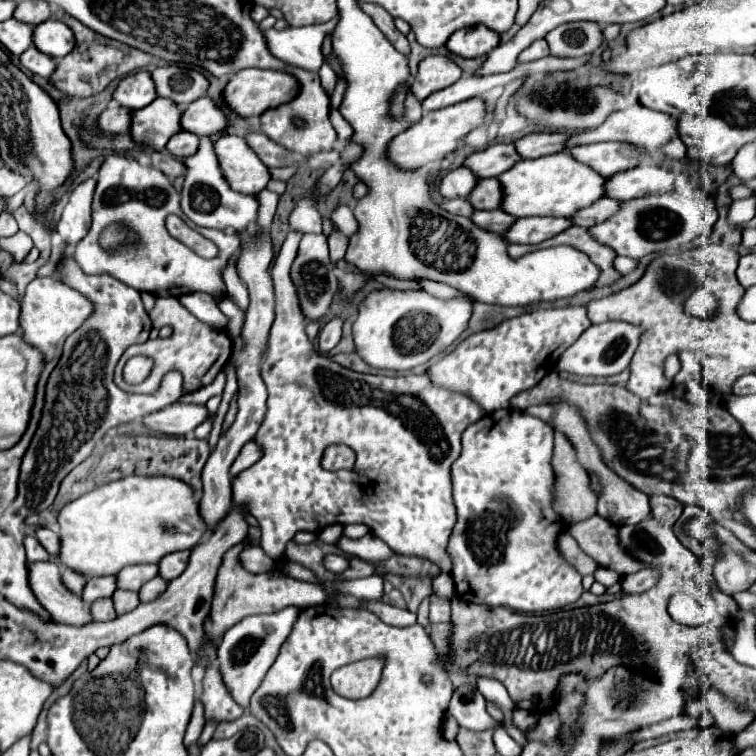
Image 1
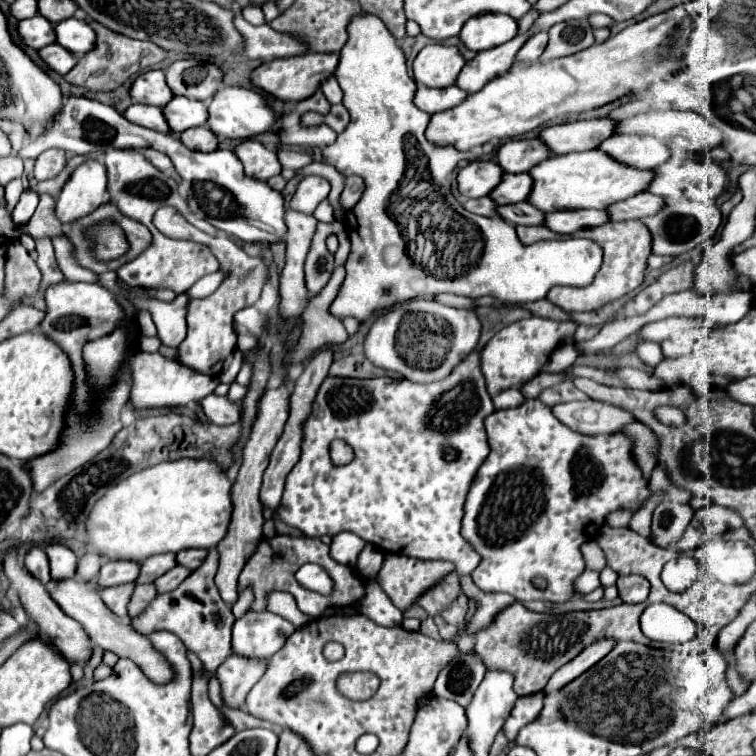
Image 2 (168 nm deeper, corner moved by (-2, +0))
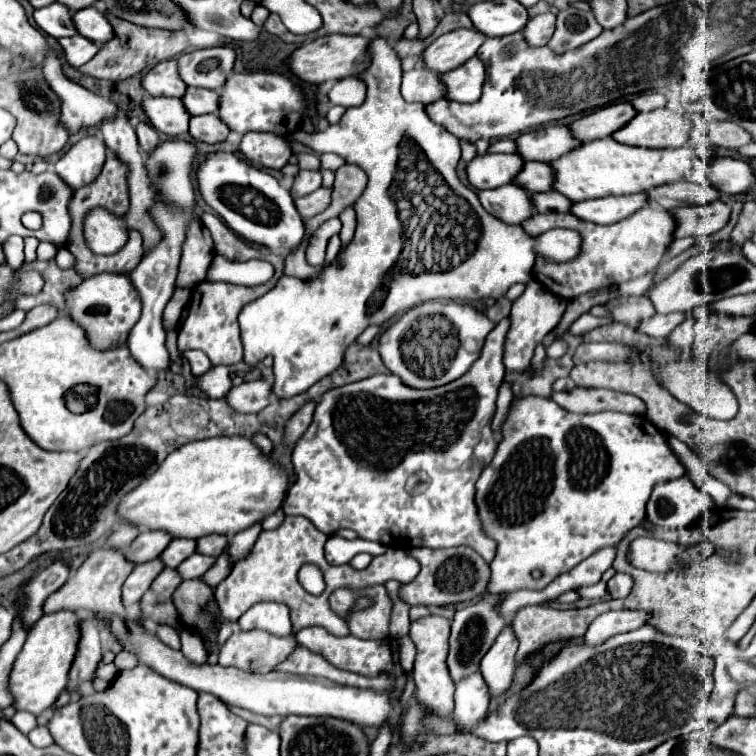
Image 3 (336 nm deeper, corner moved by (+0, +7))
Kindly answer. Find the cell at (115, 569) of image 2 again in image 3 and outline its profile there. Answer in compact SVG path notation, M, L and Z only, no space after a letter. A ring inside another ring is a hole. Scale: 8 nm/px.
M140 532L138 538L124 550L124 556L132 560L132 564L144 564L148 560L154 560L160 556L160 552L168 546L172 540L170 534L166 532Z

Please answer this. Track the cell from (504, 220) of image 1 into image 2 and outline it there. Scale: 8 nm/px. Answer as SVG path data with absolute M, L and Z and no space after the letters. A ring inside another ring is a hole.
M528 201L504 205L500 211L500 217L506 221L512 221L516 225L542 225L546 221L546 213L540 211L538 207L530 205Z

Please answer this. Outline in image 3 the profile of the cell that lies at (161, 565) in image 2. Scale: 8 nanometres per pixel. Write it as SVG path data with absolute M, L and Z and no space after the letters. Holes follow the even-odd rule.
M172 540L172 544L168 544L168 548L160 554L160 562L164 564L164 568L176 568L182 560L186 560L188 556L192 556L196 552L196 540Z

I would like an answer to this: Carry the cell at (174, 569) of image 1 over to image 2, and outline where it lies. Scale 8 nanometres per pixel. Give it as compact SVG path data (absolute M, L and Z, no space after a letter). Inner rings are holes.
M184 549L178 553L178 565L198 569L206 559L206 555L208 555L208 549Z

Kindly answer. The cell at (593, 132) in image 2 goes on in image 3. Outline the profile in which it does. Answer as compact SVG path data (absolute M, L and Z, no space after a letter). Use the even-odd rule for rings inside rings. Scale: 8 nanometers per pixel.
M628 102L596 108L588 116L574 120L568 128L578 142L590 142L598 138L606 138L626 126L636 116L636 110Z

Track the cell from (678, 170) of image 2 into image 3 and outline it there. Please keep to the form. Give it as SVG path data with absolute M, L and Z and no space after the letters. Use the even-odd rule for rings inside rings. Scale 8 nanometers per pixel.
M714 156L706 166L708 182L724 194L746 192L754 184L754 174L744 160L730 156Z

